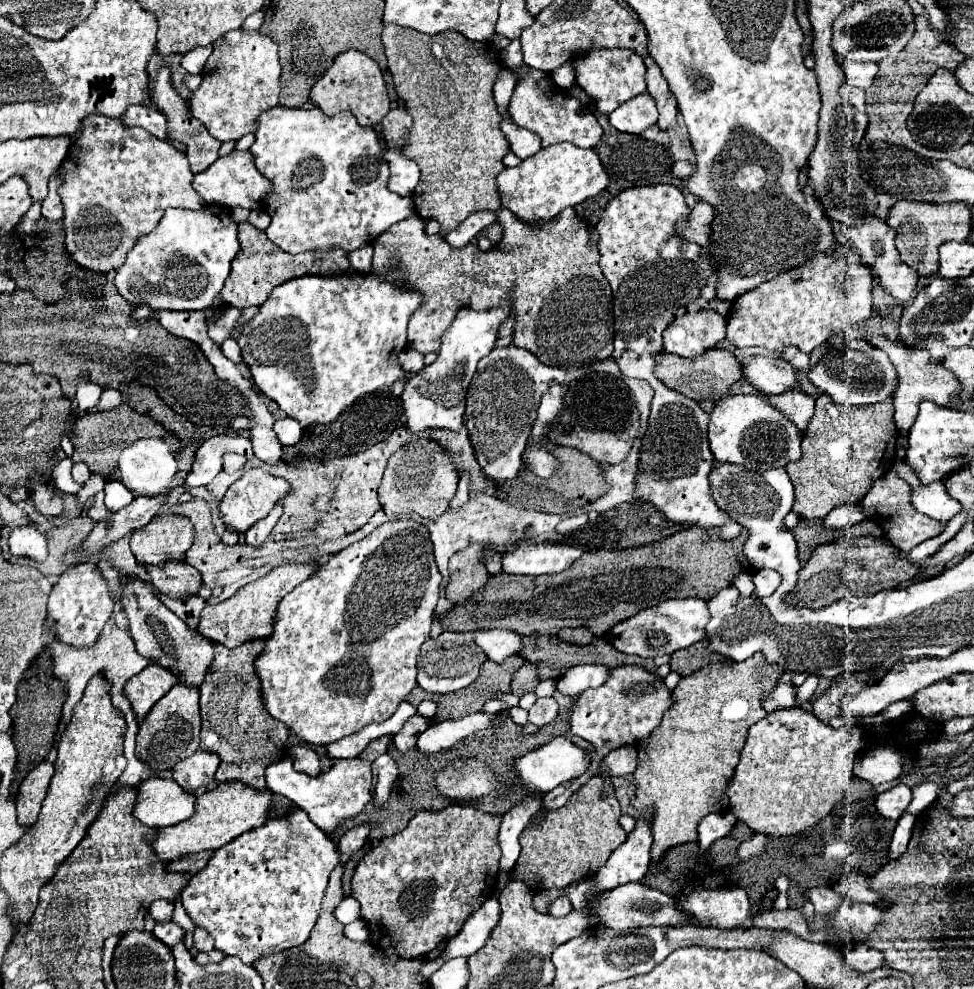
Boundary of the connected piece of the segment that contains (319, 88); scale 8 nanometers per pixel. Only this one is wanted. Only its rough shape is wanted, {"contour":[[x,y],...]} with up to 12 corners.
{"contour":[[337,55],[313,85],[327,115],[349,109],[377,127],[391,103],[379,65]]}

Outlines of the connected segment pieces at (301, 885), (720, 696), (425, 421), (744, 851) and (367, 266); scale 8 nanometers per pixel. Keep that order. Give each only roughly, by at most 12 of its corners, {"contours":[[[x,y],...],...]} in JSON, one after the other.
{"contours":[[[295,811],[217,849],[181,903],[251,965],[309,939],[335,843]],[[757,653],[681,677],[635,745],[651,865],[729,809],[781,667]],[[509,301],[459,307],[437,359],[401,399],[405,425],[457,431],[479,359],[495,349]],[[765,835],[741,843],[739,857],[749,859],[765,849]],[[367,243],[347,255],[353,269],[371,273],[373,247]]]}

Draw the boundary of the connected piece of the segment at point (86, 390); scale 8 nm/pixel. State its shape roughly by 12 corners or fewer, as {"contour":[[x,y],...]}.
{"contour":[[81,377],[77,385],[77,409],[95,407],[103,387]]}

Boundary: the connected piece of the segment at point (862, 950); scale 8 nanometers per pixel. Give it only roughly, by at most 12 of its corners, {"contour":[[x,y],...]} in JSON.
{"contour":[[857,945],[845,955],[855,971],[873,971],[883,965],[883,953]]}

